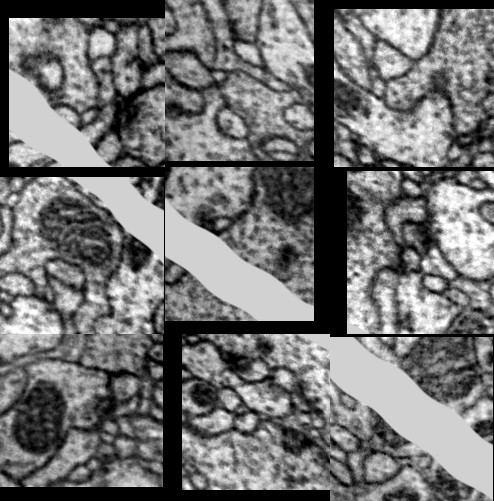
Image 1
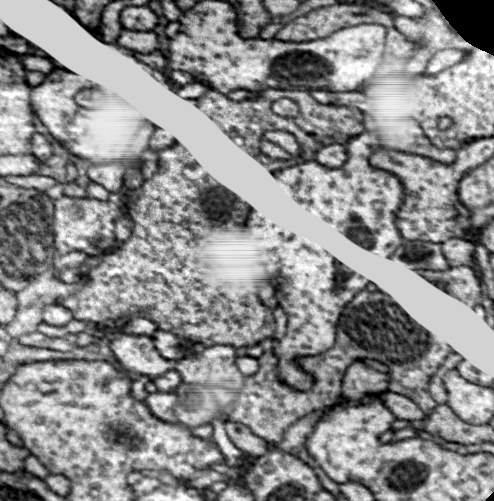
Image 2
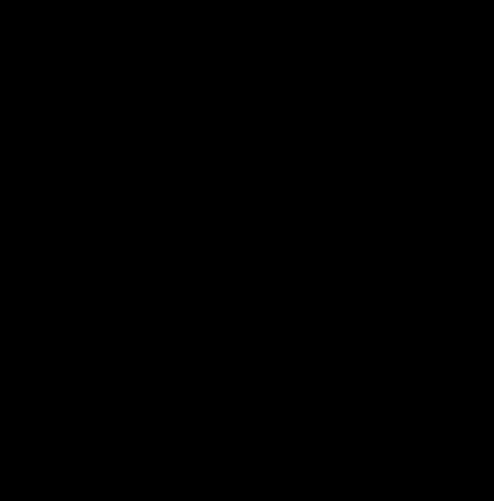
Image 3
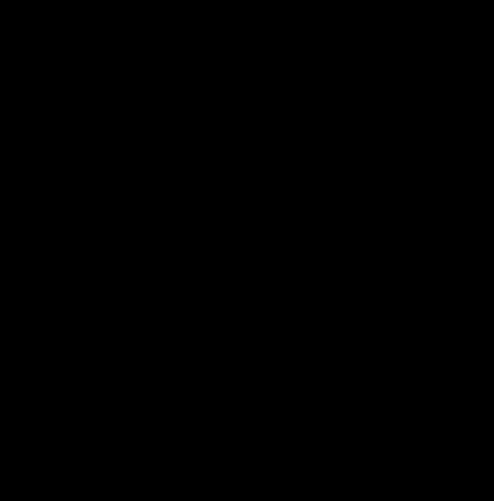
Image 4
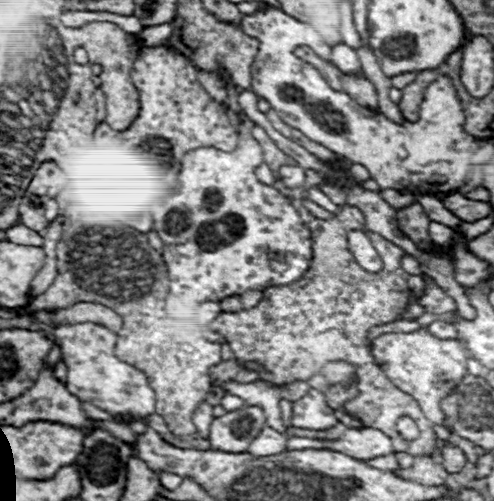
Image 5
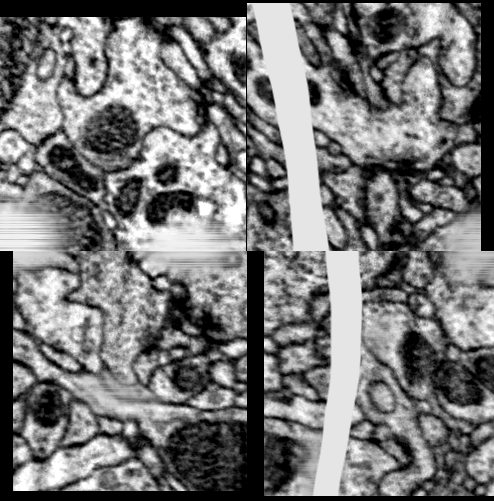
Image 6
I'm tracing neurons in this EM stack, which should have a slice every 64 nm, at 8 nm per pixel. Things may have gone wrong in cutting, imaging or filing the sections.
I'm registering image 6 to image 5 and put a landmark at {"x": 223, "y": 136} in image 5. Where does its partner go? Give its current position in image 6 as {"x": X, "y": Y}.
{"x": 185, "y": 116}

